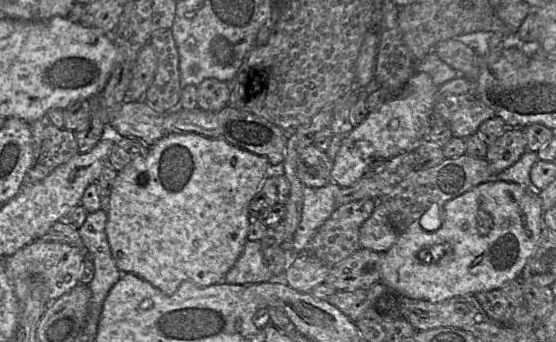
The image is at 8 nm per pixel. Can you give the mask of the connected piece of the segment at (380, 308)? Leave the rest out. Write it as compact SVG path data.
M378 282L354 291L337 291L329 303L336 306L354 323L362 319L391 322L402 318L406 298Z

